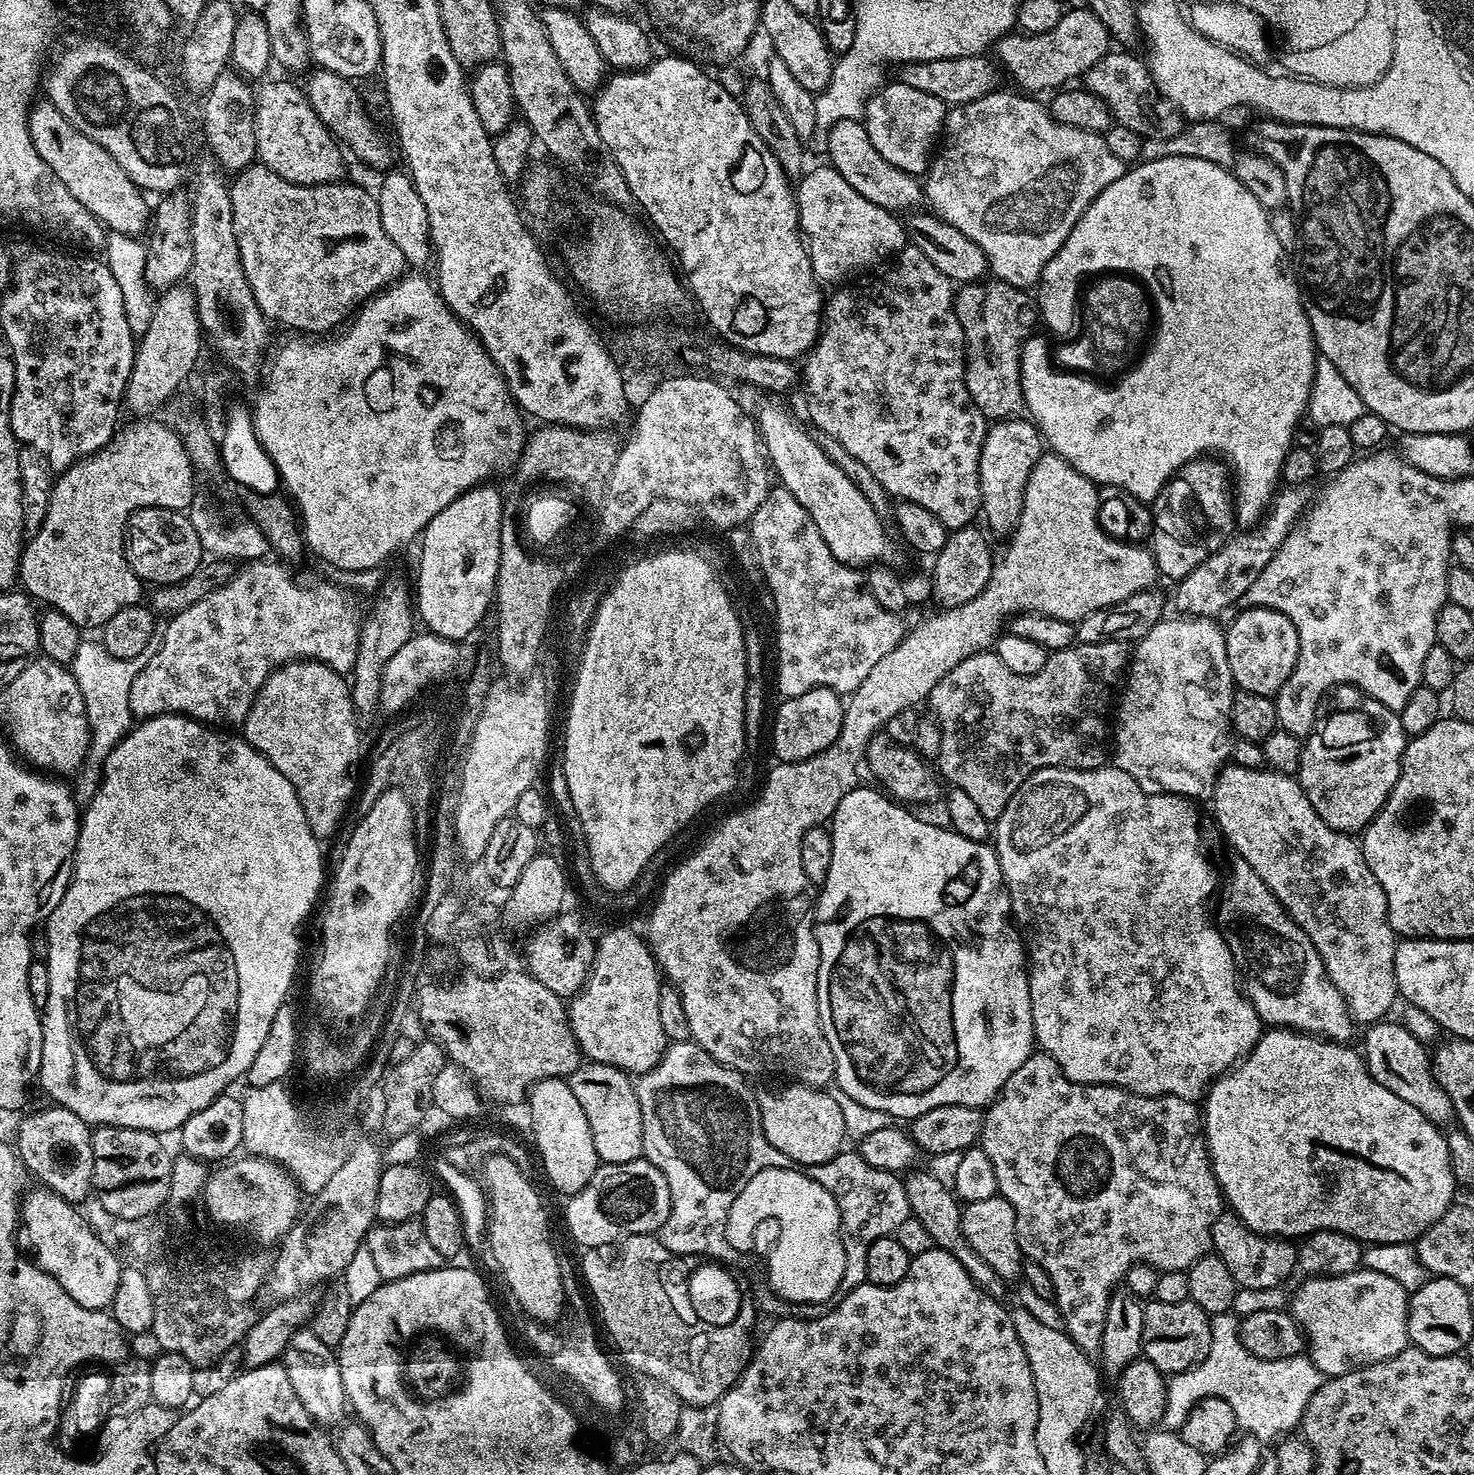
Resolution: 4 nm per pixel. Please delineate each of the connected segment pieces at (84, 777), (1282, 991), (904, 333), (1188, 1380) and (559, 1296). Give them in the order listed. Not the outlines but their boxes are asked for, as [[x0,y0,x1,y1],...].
[[70,639,148,810],[1218,859,1358,1042],[802,246,986,530],[1163,1312,1322,1442],[482,1154,566,1326]]

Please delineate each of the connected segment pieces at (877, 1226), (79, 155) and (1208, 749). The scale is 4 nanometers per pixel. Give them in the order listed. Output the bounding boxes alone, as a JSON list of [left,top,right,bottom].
[[812,1150,910,1248],[28,99,150,237],[1114,614,1234,798]]

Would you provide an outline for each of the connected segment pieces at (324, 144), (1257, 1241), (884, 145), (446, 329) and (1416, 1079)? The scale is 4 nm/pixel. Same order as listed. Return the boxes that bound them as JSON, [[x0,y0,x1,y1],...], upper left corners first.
[[253,80,345,184],[1212,1210,1297,1290],[862,82,946,174],[252,274,526,572],[1362,1022,1454,1126]]

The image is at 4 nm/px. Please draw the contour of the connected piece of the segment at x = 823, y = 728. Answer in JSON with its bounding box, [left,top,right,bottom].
[772,688,845,764]

